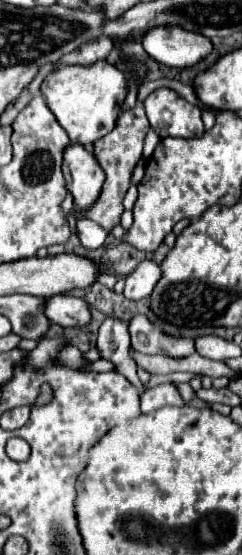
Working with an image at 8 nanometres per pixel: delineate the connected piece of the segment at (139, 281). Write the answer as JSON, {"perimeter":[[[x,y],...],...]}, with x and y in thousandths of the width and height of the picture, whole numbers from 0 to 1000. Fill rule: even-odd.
{"perimeter":[[[587,470],[570,477],[570,485],[521,499],[521,517],[512,517],[504,532],[545,539],[545,542],[612,535],[628,528],[636,514],[653,510],[661,495],[669,492],[661,492],[653,474],[636,474],[636,470]]]}

